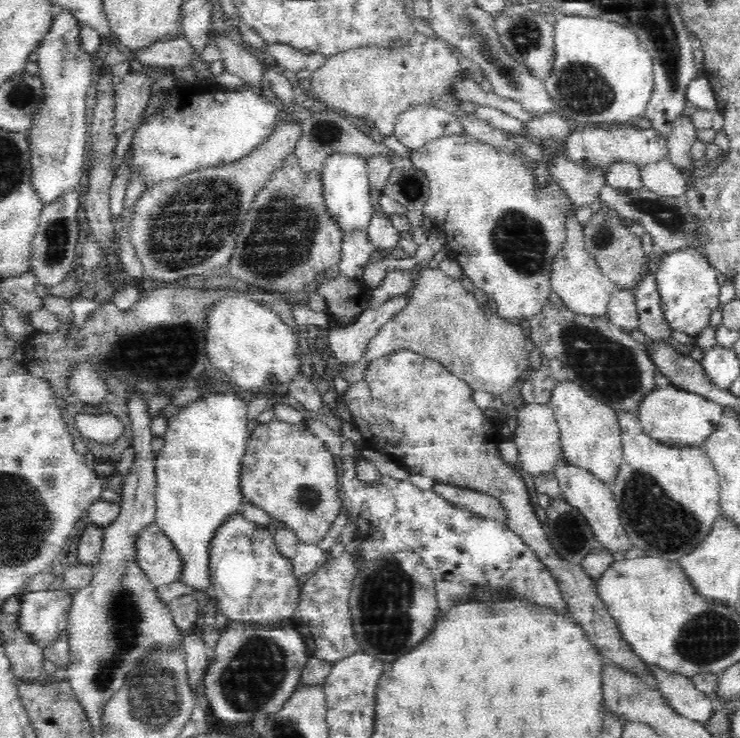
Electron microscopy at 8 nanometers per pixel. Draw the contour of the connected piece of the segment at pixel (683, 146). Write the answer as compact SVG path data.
M680 112L671 122L671 132L668 133L668 159L680 168L692 169L694 162L688 159L688 153L686 153L688 146L697 139L691 116L686 116L686 114Z

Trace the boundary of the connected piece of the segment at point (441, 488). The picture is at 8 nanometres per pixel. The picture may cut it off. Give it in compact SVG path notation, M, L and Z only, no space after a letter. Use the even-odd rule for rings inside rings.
M438 482L434 485L433 491L445 497L446 500L453 501L454 504L460 504L472 512L505 523L506 509L500 504L498 498L490 493L480 492L462 485Z

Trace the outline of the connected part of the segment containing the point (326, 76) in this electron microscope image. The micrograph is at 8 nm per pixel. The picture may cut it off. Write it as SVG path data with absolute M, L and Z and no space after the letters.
M416 33L409 51L386 51L359 48L356 51L341 52L327 57L327 61L317 71L309 74L311 87L319 99L332 110L342 111L352 119L362 118L366 114L374 123L374 128L383 136L392 135L395 121L402 110L416 102L432 102L433 97L444 96L446 88L450 89L452 76L458 69L458 63L450 46Z

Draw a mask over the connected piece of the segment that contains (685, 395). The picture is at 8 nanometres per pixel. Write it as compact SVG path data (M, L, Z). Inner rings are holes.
M670 383L647 393L634 413L644 434L653 437L654 440L664 441L666 444L686 445L703 444L706 436L714 432L722 416L722 409L716 402L689 390L678 389L676 385Z

